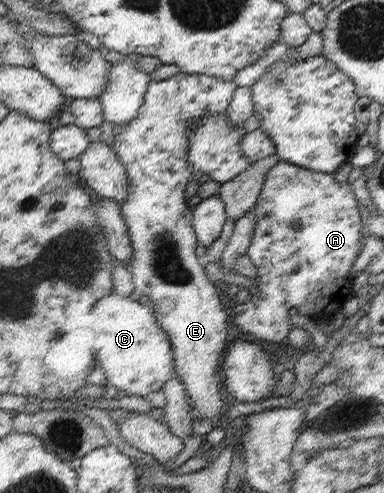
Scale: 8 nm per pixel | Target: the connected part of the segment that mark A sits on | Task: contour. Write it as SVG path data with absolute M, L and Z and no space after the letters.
M280 161L268 174L262 197L255 208L258 228L249 256L257 267L259 287L251 291L251 298L244 303L232 303L232 321L244 332L254 334L259 341L285 342L294 330L292 308L298 308L301 316L322 322L332 320L352 295L352 278L348 278L360 251L360 208L356 194L348 182L338 182L334 174L308 169L290 161Z

